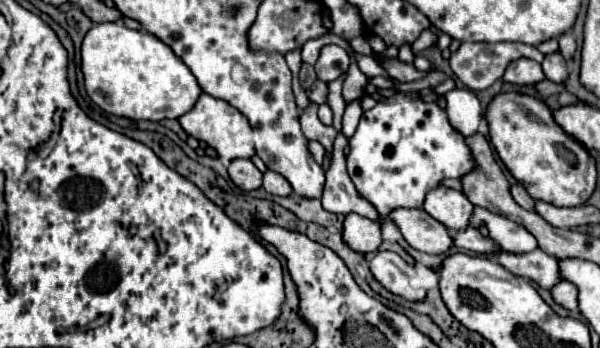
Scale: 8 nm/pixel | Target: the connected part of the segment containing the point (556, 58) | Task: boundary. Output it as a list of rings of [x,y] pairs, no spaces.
[[[552,53],[552,55],[546,55],[544,61],[542,61],[542,69],[544,69],[544,75],[554,81],[554,83],[564,83],[566,77],[568,77],[568,69],[566,69],[566,61],[560,53]]]

